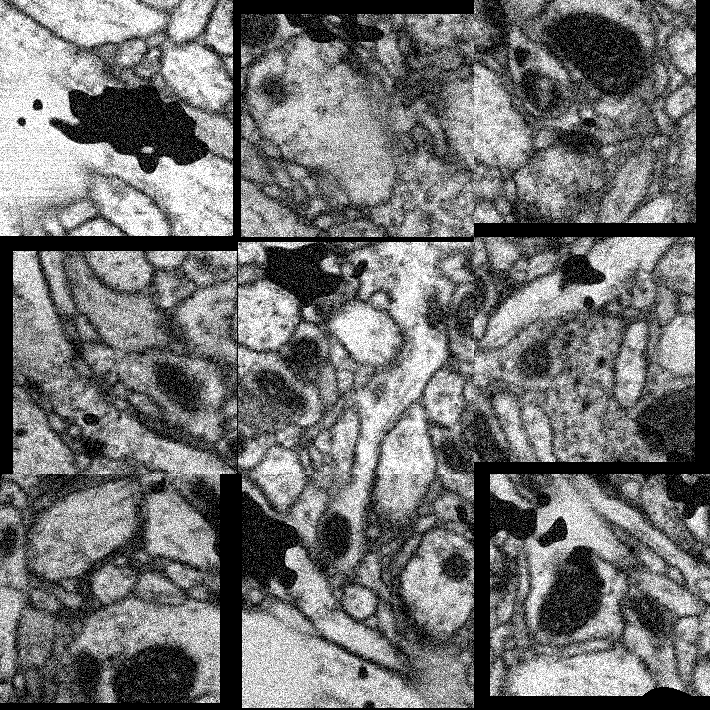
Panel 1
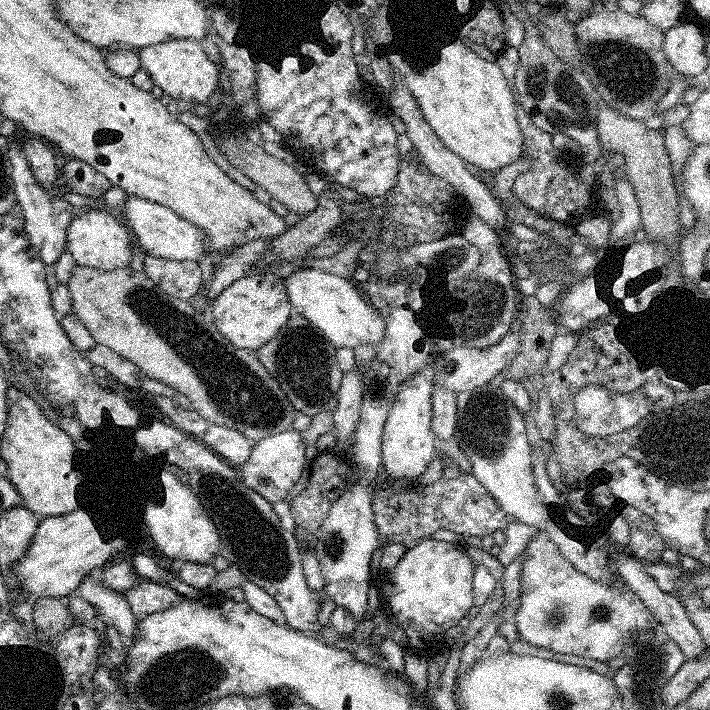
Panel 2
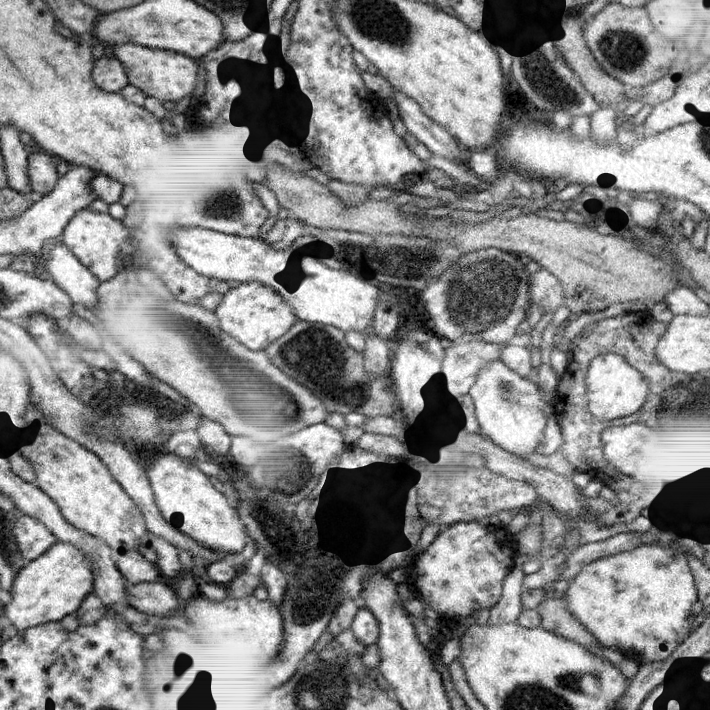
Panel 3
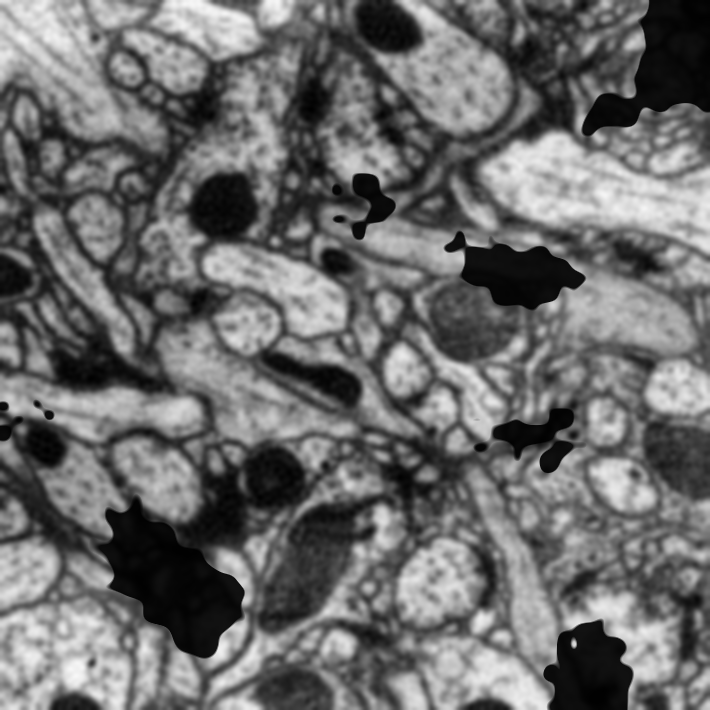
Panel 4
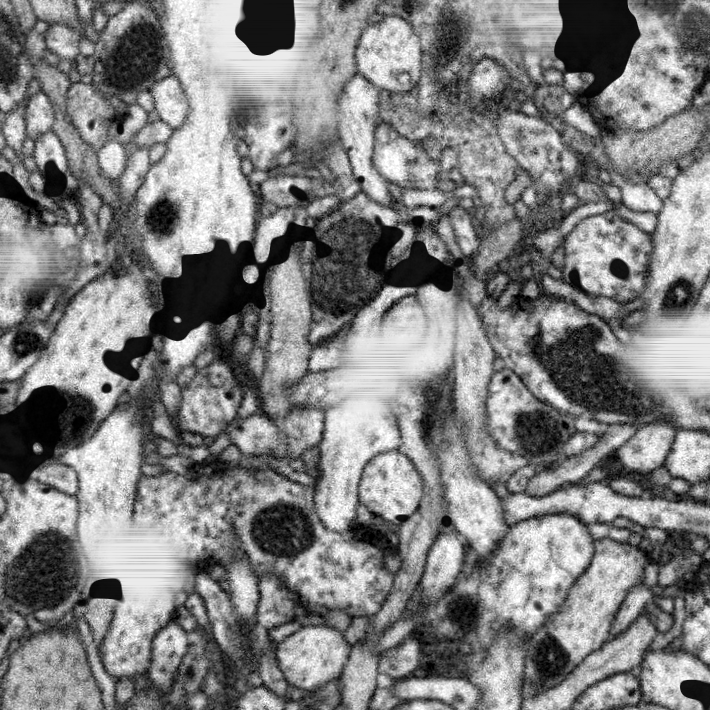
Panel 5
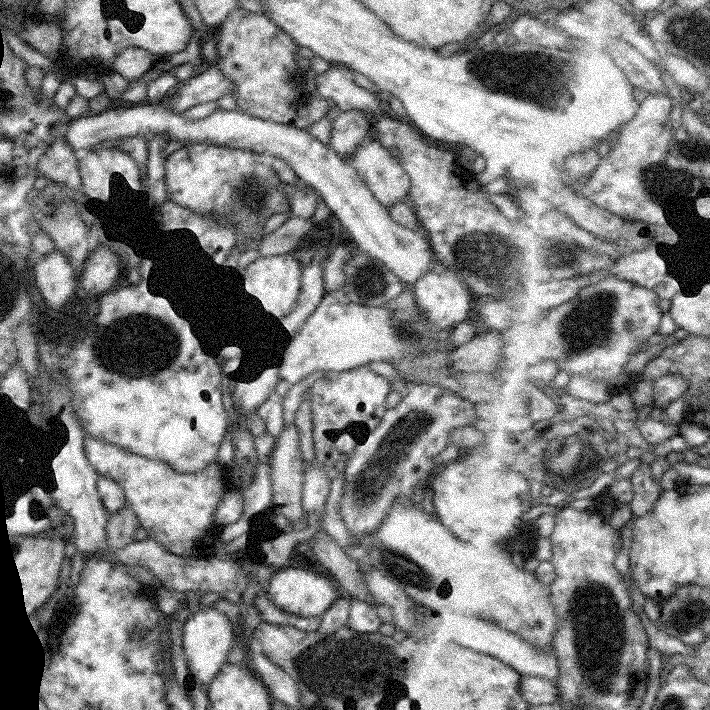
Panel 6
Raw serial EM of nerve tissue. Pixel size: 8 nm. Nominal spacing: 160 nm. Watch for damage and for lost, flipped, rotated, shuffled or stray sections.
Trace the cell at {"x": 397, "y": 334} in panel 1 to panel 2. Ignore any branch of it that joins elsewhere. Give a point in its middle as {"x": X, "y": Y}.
{"x": 335, "y": 304}

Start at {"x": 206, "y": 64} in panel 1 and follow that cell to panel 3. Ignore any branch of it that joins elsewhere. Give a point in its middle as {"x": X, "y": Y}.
{"x": 166, "y": 75}

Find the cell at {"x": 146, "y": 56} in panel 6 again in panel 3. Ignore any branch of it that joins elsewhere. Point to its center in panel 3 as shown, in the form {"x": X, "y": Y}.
{"x": 109, "y": 74}

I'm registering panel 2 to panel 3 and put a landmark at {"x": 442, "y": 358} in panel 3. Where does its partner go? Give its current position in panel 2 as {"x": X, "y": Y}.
{"x": 426, "y": 369}

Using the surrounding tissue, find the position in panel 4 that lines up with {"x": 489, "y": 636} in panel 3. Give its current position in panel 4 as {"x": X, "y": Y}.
{"x": 463, "y": 659}

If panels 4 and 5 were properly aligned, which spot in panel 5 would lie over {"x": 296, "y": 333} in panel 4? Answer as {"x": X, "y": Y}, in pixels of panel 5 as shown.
{"x": 389, "y": 433}

